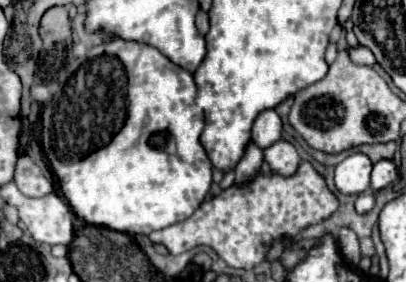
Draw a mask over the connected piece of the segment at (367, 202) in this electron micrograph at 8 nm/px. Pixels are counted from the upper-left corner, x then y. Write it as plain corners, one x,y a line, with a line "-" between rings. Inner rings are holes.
362,193
362,195
358,195
358,199
356,199
356,211
358,211
360,215
370,213
370,211
374,209
374,203
376,203
376,199
374,199
372,193

